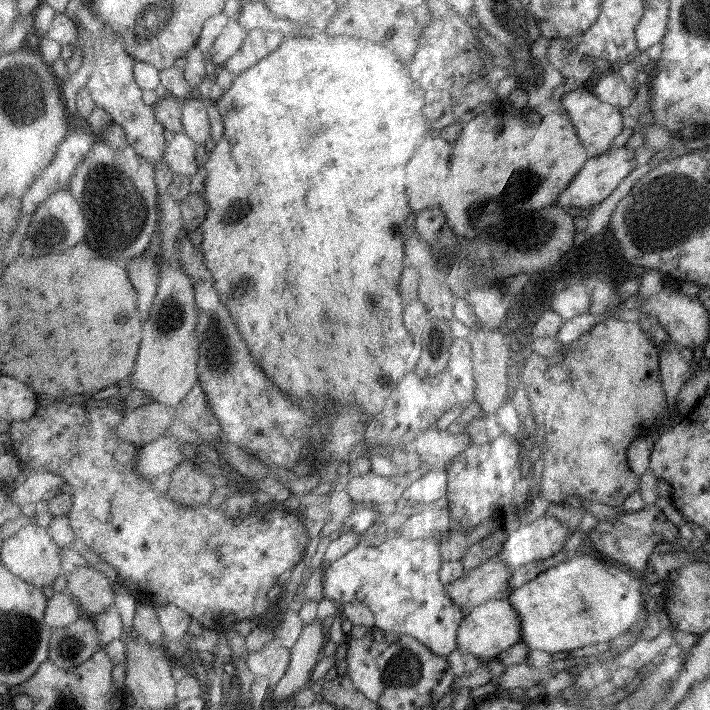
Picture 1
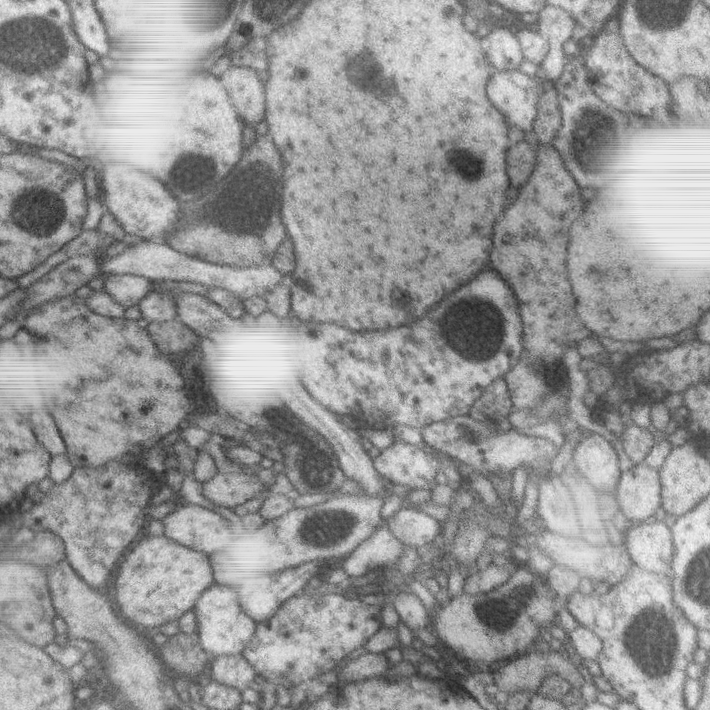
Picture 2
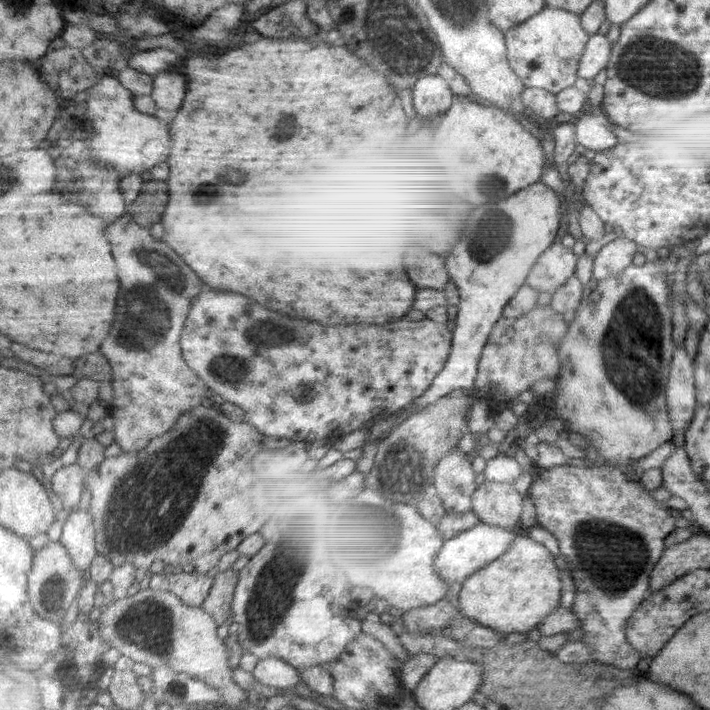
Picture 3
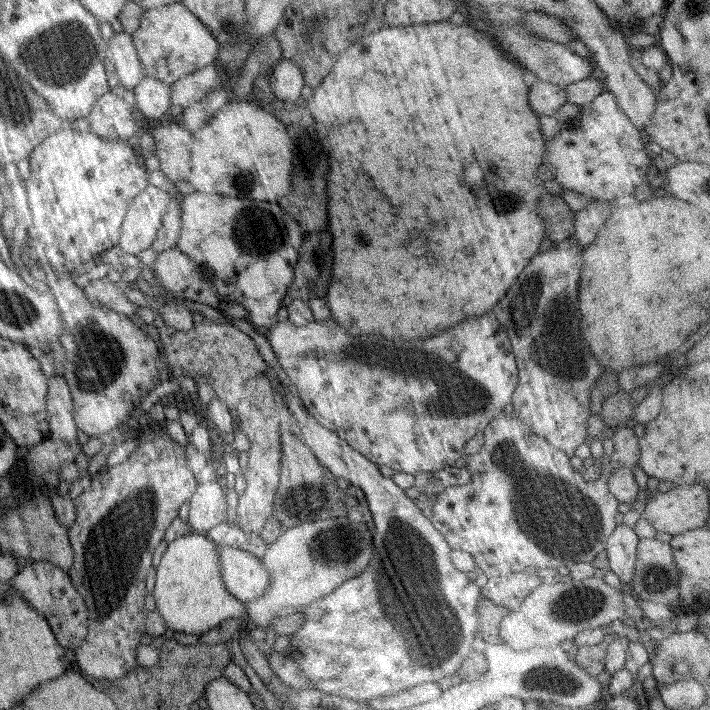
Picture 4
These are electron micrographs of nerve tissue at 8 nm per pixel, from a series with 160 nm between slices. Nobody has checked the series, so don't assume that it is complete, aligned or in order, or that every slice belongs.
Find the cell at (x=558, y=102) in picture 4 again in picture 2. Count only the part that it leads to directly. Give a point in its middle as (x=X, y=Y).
(x=501, y=49)

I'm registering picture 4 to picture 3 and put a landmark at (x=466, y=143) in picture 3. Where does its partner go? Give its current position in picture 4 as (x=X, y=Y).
(x=256, y=137)

